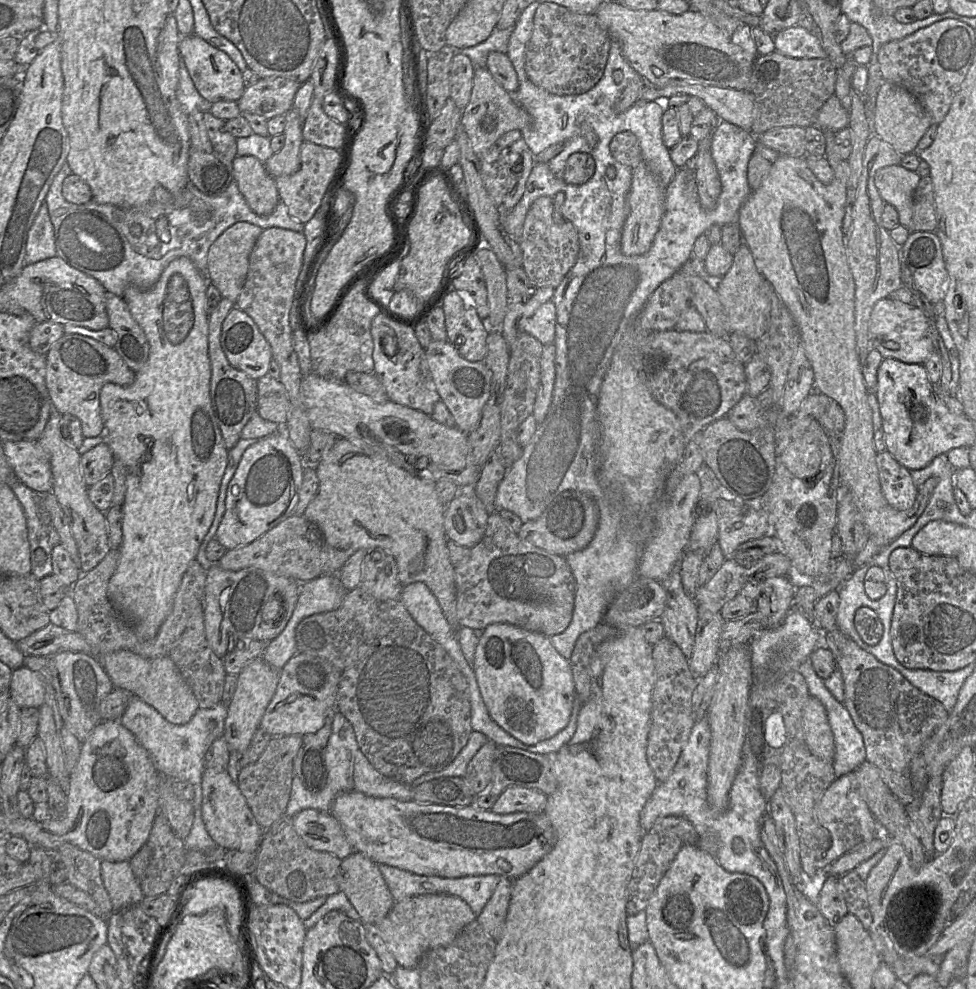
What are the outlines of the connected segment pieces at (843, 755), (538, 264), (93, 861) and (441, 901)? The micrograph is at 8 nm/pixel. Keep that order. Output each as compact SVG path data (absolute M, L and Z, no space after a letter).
M810 660L797 670L806 680L810 695L824 705L835 740L834 772L837 778L853 772L866 761L866 747L847 708L828 690Z
M558 192L553 197L541 196L532 203L525 218L523 233L518 241L523 254L522 267L537 288L556 288L578 257L579 239L573 223L568 220L557 223L554 220L554 211L560 211L564 200L564 192Z
M72 844L52 852L66 872L66 882L88 894L99 906L102 917L113 913L113 905L101 877L101 860Z
M424 894L395 902L388 915L378 924L378 928L398 965L414 969L427 951L450 945L476 917L471 907L458 896Z

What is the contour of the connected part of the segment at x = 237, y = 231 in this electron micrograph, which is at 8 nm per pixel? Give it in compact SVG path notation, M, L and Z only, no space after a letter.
M237 222L224 230L212 243L207 254L208 284L213 284L227 298L236 303L249 268L250 253L263 229L249 222Z

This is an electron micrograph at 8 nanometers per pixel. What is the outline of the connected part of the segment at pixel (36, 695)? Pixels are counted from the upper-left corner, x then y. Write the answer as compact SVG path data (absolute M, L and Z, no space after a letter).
M26 666L12 672L10 698L19 708L39 708L44 702L45 683L41 675Z

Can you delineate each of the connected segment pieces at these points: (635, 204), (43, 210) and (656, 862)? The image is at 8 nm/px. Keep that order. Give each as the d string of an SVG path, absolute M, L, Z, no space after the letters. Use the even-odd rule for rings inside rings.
M642 160L632 168L632 181L628 194L628 216L622 229L621 250L627 256L645 254L658 232L664 212L665 188Z
M44 201L28 232L24 266L55 256L57 256L57 252L54 227Z
M666 816L660 818L648 832L644 833L632 876L628 884L628 898L626 903L628 915L634 915L646 909L660 880L679 851L686 845L696 845L698 840L699 834L695 826L688 819L681 816Z

